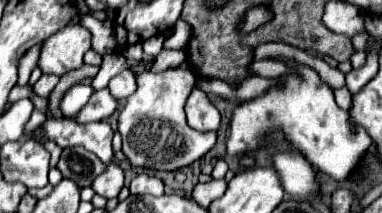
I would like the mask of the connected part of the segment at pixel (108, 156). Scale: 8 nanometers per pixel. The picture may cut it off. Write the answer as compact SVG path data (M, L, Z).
M72 117L66 119L46 119L40 125L40 135L38 129L30 131L28 135L24 135L24 139L32 139L32 141L54 141L60 147L74 147L74 145L82 145L86 149L90 149L92 153L96 153L104 163L110 163L114 157L112 151L112 127L108 121L96 121L96 123L76 123Z

